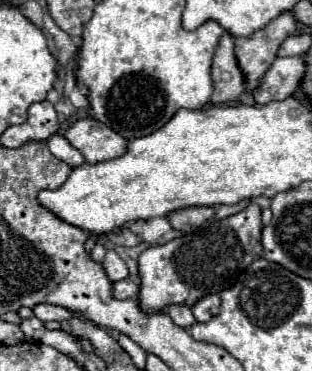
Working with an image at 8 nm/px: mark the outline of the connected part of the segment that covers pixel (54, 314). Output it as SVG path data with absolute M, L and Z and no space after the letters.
M35 305L33 313L37 319L45 321L63 321L63 319L71 319L71 311L59 307L59 305Z

